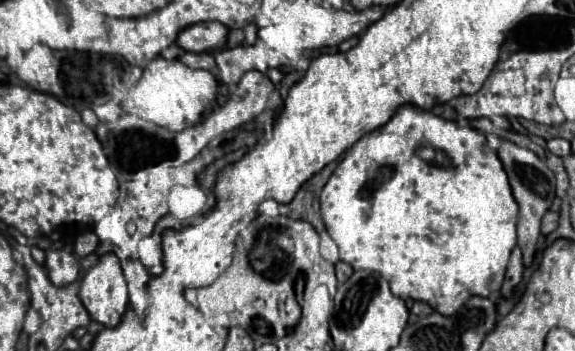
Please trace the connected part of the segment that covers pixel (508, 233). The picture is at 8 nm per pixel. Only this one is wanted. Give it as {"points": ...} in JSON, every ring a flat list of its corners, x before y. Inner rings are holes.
{"points":[[403,105,397,109,397,113,389,119,387,127,383,131,369,133,361,137,341,159,339,167,327,181,327,185,321,191,321,217,323,223,331,235,331,239,339,247,339,259,349,263,353,269,367,269,367,271,377,271,387,281,391,283,391,293,403,299,413,299,413,301,425,301,429,303,435,311,443,315,457,313,459,307,467,303,469,297,479,295,479,297,489,297,491,285,493,293,501,289,501,283,505,279,505,269,509,263,509,255,513,245,517,243,517,213,519,207,515,205,515,199,511,197,511,187,507,185,507,173,503,173,503,165,497,157,496,150,501,145,502,139,497,136,497,140,488,140,487,145,492,149,487,149,485,145,485,135,481,131,475,131,469,125,459,125,457,121,449,121,437,115,431,115,429,111,417,107,417,105]]}

